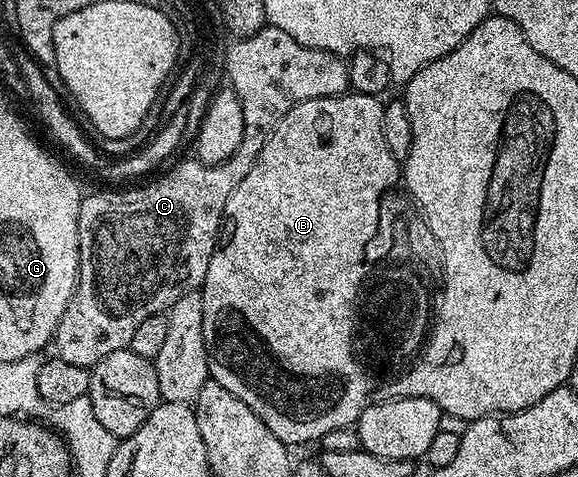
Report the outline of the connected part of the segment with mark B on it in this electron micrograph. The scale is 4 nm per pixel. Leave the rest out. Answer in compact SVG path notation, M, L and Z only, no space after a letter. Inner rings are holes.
M348 91L338 97L318 97L317 99L309 99L305 103L297 103L297 107L293 107L293 111L289 111L289 115L285 115L285 119L281 119L281 123L277 123L277 127L269 135L269 139L265 143L265 147L261 147L261 151L257 155L257 159L253 163L253 167L249 167L249 175L245 175L245 179L241 179L241 183L237 183L237 191L233 191L233 195L229 195L229 199L225 203L225 211L223 212L223 224L221 232L213 251L213 259L209 259L209 271L205 271L205 279L201 286L203 295L203 310L205 311L205 323L203 330L205 331L205 343L207 344L207 362L209 363L209 371L211 372L210 380L217 382L221 387L225 387L225 391L229 391L233 395L237 395L237 399L241 399L241 403L245 403L245 407L249 407L249 411L253 411L253 415L257 415L257 419L261 419L261 423L265 423L265 427L269 427L269 431L273 431L273 435L277 435L277 439L281 439L284 445L294 447L294 445L307 445L310 441L315 443L322 442L323 437L329 431L333 431L337 427L345 427L346 425L354 426L358 422L361 411L369 401L363 398L363 380L357 375L353 365L349 363L349 355L346 353L346 344L342 336L342 326L340 325L341 317L347 315L346 305L353 303L355 298L355 281L359 282L359 267L362 263L363 254L365 253L366 244L374 237L374 233L378 227L378 209L381 207L381 199L384 194L392 188L391 185L401 177L401 165L397 158L389 151L389 147L385 143L385 135L383 134L383 107L384 102L379 97L373 95L365 95L364 93L356 93Z

